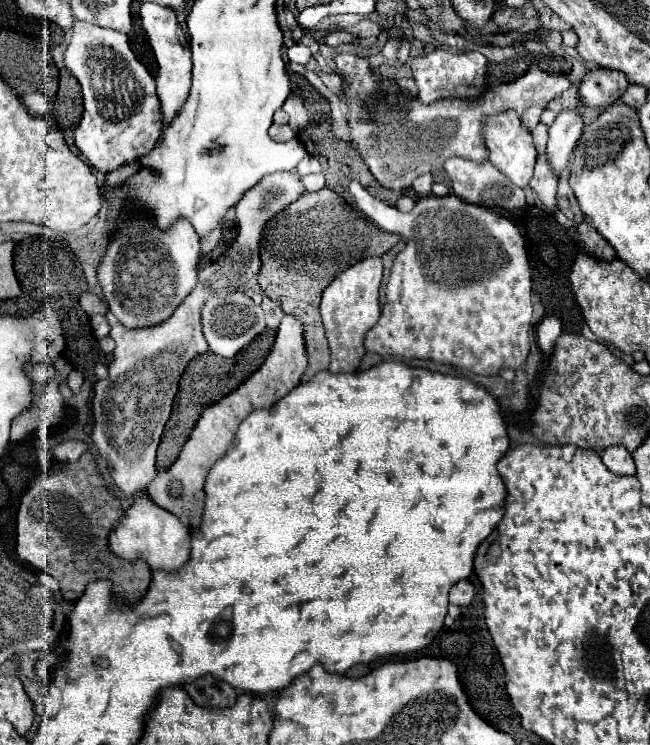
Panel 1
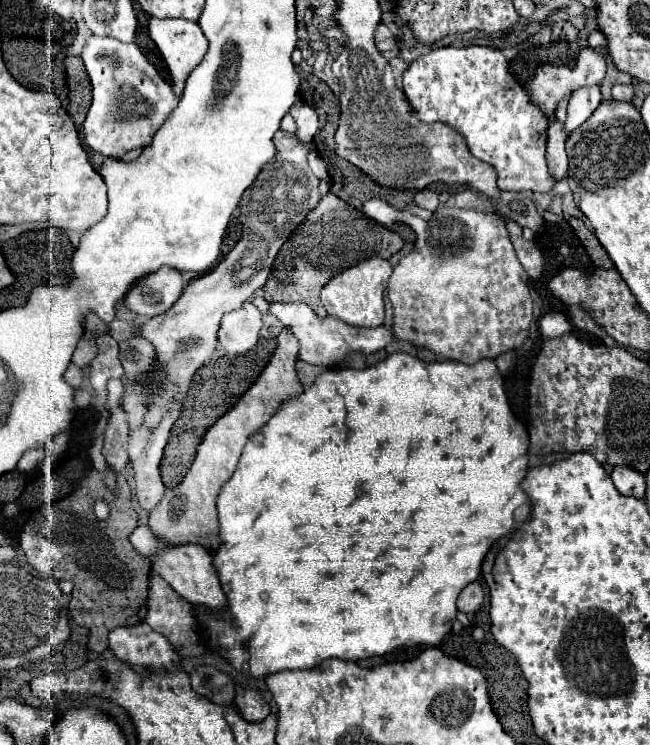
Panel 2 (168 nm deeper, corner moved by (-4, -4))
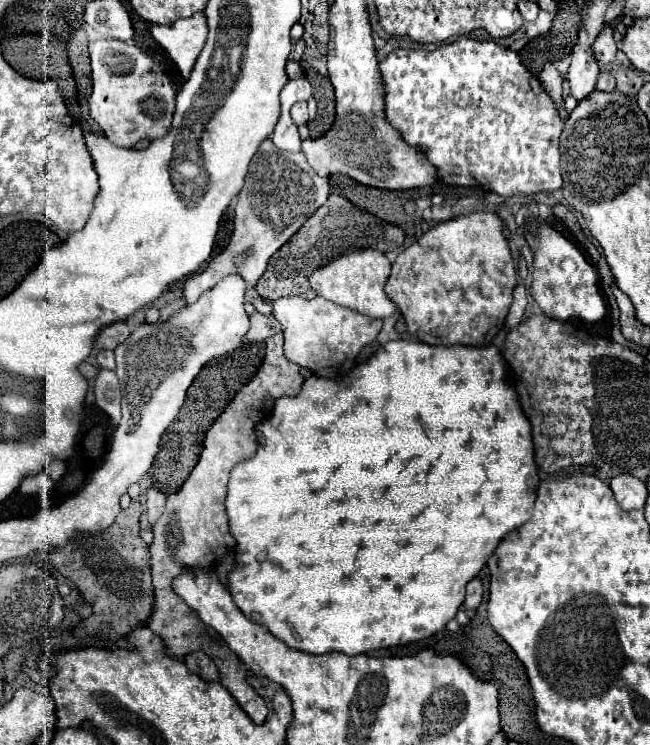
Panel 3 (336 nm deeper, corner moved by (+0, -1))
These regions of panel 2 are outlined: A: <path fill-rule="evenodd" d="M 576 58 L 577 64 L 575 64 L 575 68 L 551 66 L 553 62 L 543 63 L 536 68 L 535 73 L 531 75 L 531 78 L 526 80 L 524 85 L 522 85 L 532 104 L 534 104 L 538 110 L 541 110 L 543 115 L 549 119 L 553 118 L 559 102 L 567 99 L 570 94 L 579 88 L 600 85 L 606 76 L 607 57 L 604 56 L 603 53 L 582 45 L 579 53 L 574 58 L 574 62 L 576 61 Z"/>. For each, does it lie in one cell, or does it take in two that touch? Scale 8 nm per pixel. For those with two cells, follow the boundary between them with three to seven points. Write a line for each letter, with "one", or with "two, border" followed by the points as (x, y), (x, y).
A: one

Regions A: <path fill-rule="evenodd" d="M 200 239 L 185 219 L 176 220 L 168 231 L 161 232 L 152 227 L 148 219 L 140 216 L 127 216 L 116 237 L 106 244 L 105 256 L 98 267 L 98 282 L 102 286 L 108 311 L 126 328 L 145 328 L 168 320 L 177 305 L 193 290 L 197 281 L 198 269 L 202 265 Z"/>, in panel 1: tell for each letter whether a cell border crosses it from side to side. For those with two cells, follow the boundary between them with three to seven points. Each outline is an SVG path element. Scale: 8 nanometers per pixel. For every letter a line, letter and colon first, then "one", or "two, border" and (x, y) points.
A: one

